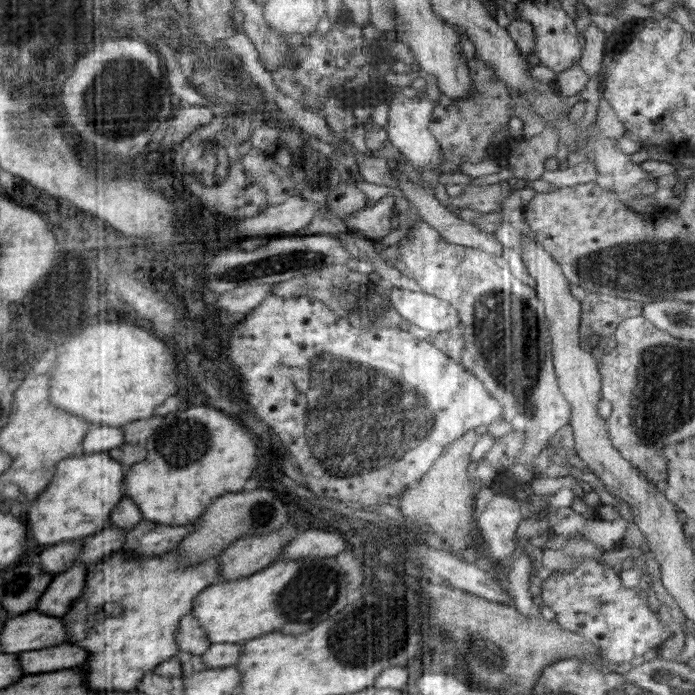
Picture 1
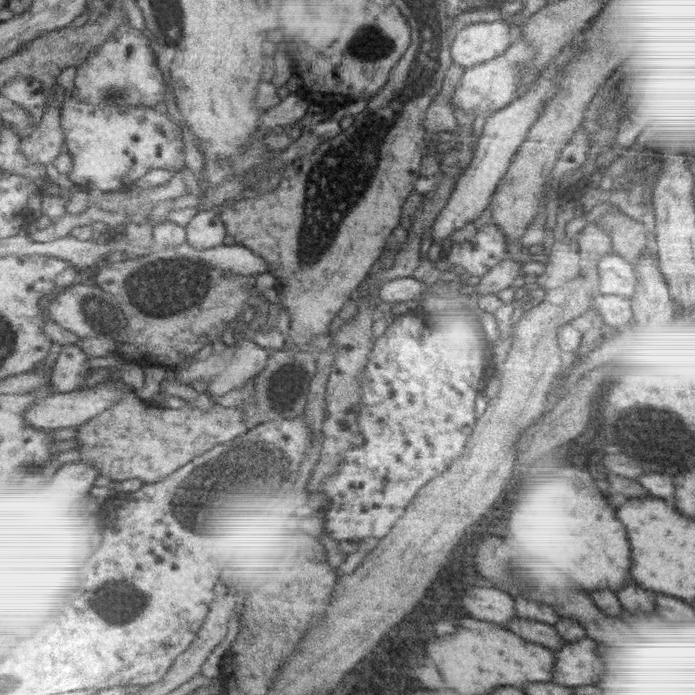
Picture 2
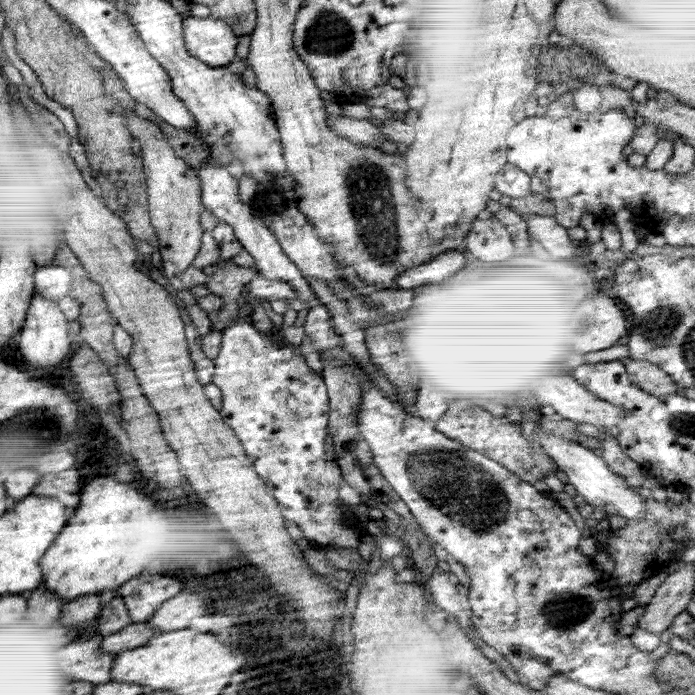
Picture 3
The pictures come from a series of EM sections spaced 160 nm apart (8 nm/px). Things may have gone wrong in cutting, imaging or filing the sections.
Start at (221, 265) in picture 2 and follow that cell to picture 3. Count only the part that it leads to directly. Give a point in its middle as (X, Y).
(447, 264)

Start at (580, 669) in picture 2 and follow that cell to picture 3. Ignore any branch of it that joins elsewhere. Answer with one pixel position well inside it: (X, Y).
(83, 661)

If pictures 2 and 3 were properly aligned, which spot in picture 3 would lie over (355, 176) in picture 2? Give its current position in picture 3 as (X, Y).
(343, 176)

